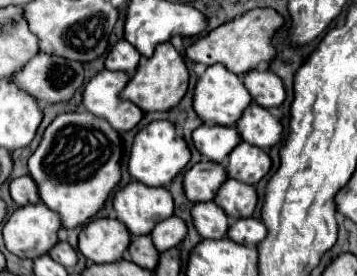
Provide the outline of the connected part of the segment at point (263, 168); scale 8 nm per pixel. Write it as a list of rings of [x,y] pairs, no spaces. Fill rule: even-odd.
[[[239,142],[239,146],[229,154],[225,168],[229,178],[245,184],[257,184],[271,170],[271,158],[265,150]]]

